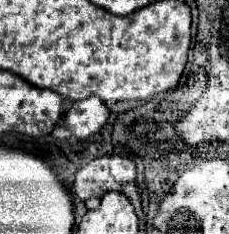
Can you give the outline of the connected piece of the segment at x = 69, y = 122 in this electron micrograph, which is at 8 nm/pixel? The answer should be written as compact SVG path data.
M90 96L86 100L80 100L68 106L62 120L64 120L64 126L74 132L74 136L88 138L106 124L108 116L110 116L110 110L106 108L106 104L98 100L98 96Z

